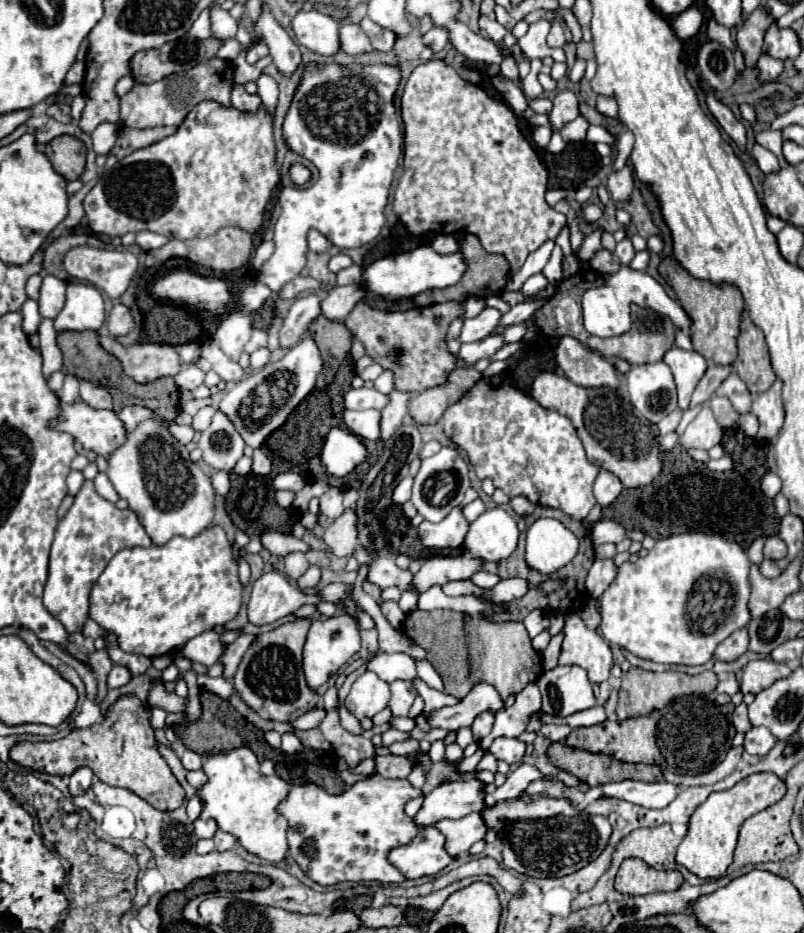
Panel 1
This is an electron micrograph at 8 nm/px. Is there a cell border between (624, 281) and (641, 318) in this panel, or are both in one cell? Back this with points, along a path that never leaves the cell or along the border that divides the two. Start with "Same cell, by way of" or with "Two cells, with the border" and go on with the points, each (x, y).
Two cells, with the border (607, 338), (623, 335), (632, 329), (630, 320), (631, 304), (637, 304), (637, 306), (655, 311), (665, 318), (670, 318), (677, 330)

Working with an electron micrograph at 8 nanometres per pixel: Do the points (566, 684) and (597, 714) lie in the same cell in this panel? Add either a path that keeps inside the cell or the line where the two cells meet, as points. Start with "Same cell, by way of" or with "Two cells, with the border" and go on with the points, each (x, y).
Two cells, with the border (542, 713), (567, 717), (572, 715), (572, 713), (595, 707), (598, 703)

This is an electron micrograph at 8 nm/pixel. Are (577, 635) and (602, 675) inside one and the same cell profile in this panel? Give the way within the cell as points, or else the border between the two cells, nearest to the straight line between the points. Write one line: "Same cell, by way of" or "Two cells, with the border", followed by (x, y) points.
Same cell, by way of (591, 657)

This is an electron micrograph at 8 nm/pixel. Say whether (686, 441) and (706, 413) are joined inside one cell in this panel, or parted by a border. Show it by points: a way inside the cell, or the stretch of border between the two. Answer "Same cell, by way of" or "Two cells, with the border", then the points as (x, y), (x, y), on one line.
Same cell, by way of (701, 429)

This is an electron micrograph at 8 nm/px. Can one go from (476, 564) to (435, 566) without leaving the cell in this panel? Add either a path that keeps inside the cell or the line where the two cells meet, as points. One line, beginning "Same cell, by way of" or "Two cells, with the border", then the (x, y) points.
Same cell, by way of (456, 567)

